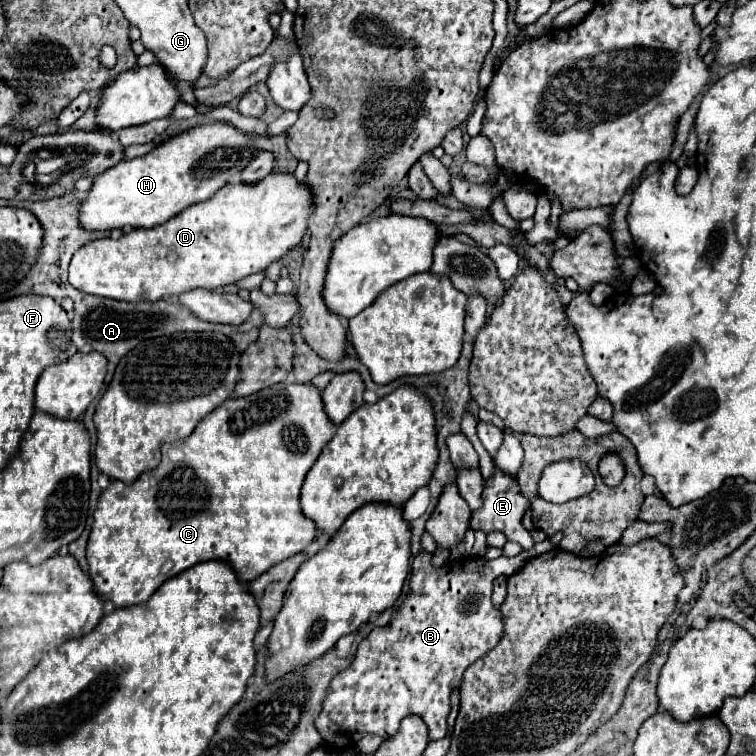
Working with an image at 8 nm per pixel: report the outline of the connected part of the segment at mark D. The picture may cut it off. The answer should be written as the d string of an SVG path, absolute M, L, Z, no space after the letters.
M270 173L256 185L228 183L224 189L220 189L220 193L216 193L216 197L188 207L184 213L178 213L164 225L152 229L134 229L116 241L110 237L94 239L80 247L70 263L70 285L90 295L128 303L158 301L192 289L214 291L228 283L236 283L242 277L264 271L272 261L282 259L288 251L292 251L308 229L312 207L312 193L290 173Z

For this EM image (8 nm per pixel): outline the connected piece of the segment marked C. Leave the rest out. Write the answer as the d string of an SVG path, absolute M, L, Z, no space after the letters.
M278 383L278 385L272 385L268 389L254 393L250 397L240 397L240 399L232 397L232 399L224 401L224 405L216 407L212 413L208 413L208 417L204 417L204 421L200 421L200 425L194 429L194 433L188 439L180 439L180 441L164 447L162 465L158 465L152 471L142 473L132 485L124 485L122 481L110 481L110 487L100 495L98 507L94 511L94 525L92 525L92 533L88 539L88 549L86 549L88 573L90 573L96 593L100 593L100 597L104 601L112 601L114 607L132 607L132 605L140 605L140 603L148 601L152 597L152 593L170 577L174 577L202 561L210 561L210 559L228 561L228 565L234 569L234 573L238 573L238 581L250 583L252 579L256 579L258 575L262 575L264 571L274 567L276 563L280 563L296 553L302 553L316 539L316 525L312 525L312 521L306 519L304 513L300 511L300 487L302 487L306 473L310 471L310 467L314 465L314 461L318 459L318 455L326 447L326 443L334 437L334 433L336 433L336 425L324 413L320 389L316 389L312 385Z

